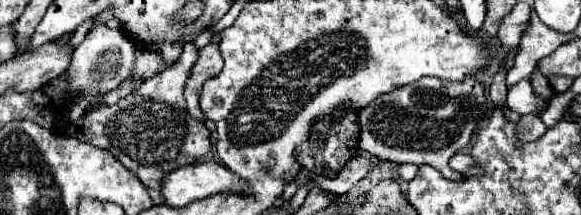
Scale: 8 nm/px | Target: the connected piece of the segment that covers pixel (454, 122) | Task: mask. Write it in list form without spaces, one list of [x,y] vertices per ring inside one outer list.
[[[423,77],[411,85],[379,95],[371,105],[359,111],[357,147],[395,163],[431,165],[439,169],[443,177],[457,179],[461,175],[455,173],[447,161],[469,143],[475,125],[485,117],[485,113],[481,113],[481,103],[485,101],[483,93],[483,85],[473,77],[455,83]]]

